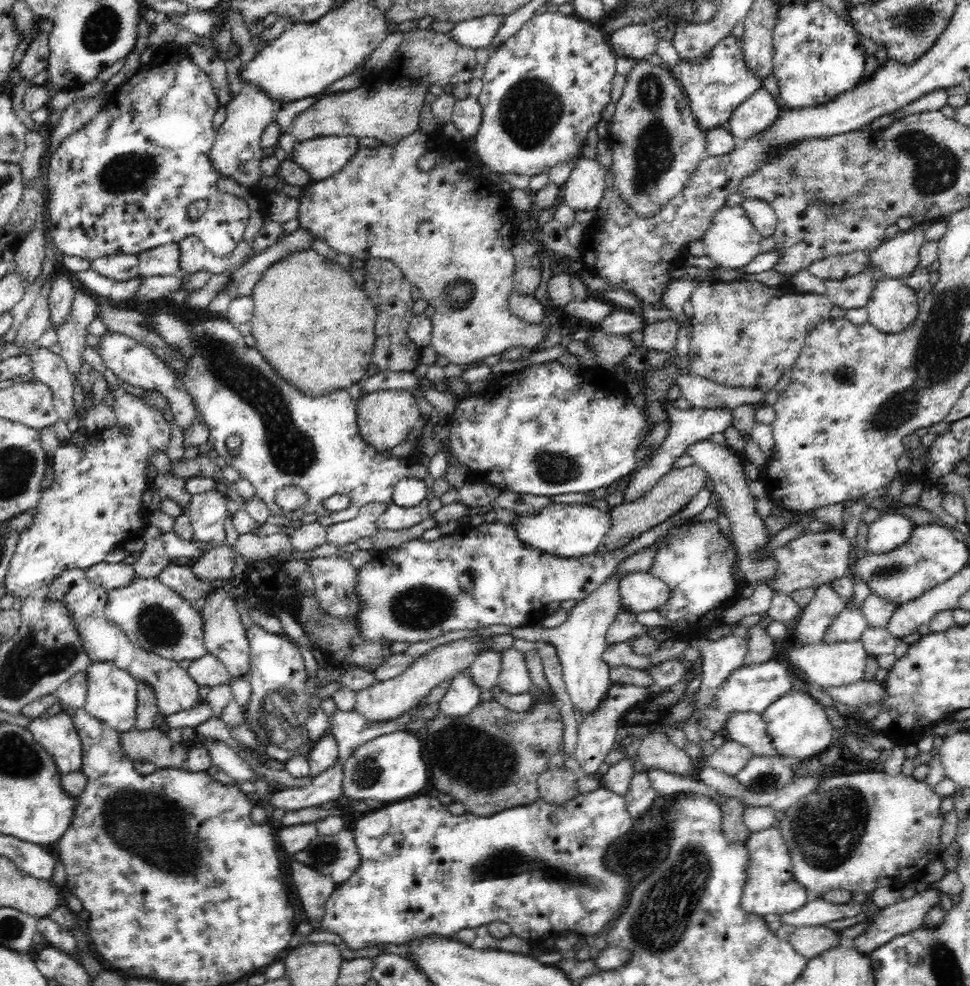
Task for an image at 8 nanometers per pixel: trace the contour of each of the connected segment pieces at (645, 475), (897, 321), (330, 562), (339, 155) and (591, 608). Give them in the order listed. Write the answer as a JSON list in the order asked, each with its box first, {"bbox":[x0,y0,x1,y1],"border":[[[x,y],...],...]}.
[{"bbox":[624,402,732,502],"border":[[[666,402],[664,409],[668,411],[671,427],[669,428],[666,440],[662,442],[659,451],[651,458],[646,467],[641,468],[634,474],[629,481],[629,485],[625,488],[624,501],[632,502],[634,499],[646,494],[654,485],[667,473],[670,472],[673,462],[680,458],[688,447],[696,442],[704,442],[709,440],[715,433],[724,433],[724,430],[732,424],[732,410],[706,407],[699,409],[678,409],[674,407],[673,402]]]},{"bbox":[866,276,920,334],"border":[[[882,276],[866,306],[869,323],[884,334],[898,334],[920,314],[917,292],[905,280]]]},{"bbox":[307,556,361,618],"border":[[[312,556],[307,559],[313,574],[316,599],[322,610],[334,618],[352,617],[361,609],[355,596],[357,569],[342,557]]]},{"bbox":[289,136,358,181],"border":[[[325,136],[296,143],[289,160],[310,175],[311,181],[322,181],[338,174],[356,151],[358,137]]]},{"bbox":[510,575,625,717],"border":[[[610,575],[592,594],[578,601],[569,610],[566,621],[553,629],[542,628],[540,624],[532,622],[524,626],[513,627],[510,634],[514,639],[529,640],[538,643],[544,640],[556,647],[556,656],[560,658],[562,665],[563,680],[566,684],[566,692],[570,696],[572,705],[578,709],[578,717],[583,714],[592,714],[596,708],[600,708],[604,696],[608,696],[610,686],[610,666],[603,662],[603,654],[609,648],[606,634],[608,626],[614,622],[614,618],[625,610],[622,606],[622,595],[620,595],[620,580],[623,576]]]}]

